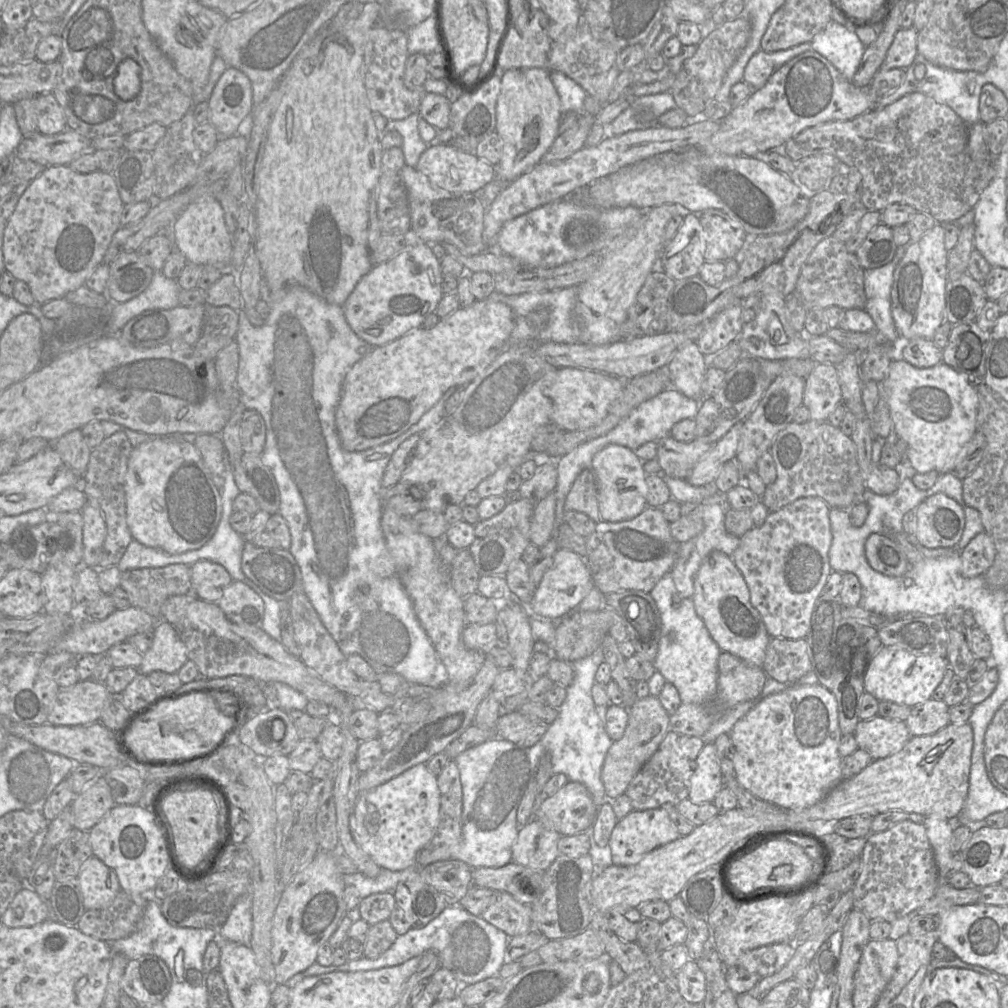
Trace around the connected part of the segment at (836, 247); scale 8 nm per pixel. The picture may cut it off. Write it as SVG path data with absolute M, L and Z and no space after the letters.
M832 235L821 240L804 262L796 282L795 293L805 307L825 309L838 306L847 309L865 309L864 269L857 257L846 250L845 243Z

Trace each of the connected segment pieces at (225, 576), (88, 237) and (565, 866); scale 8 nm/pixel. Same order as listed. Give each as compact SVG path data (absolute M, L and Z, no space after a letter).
M209 560L190 565L190 578L197 597L210 603L216 603L234 581L222 565Z
M64 164L45 167L19 197L14 212L6 222L2 246L5 270L29 286L35 304L39 306L53 299L64 298L67 293L84 285L103 262L113 234L121 227L123 206L111 173L98 170L79 173Z
M559 854L544 871L543 892L540 898L531 905L531 920L534 930L541 932L548 940L570 938L585 931L590 925L591 915L594 910L590 900L590 889L594 876L595 867L589 854L578 857Z

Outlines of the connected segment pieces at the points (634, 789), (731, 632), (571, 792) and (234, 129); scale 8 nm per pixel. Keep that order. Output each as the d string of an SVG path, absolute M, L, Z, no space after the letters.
M669 730L658 750L632 779L625 794L631 800L633 810L660 808L664 803L679 804L688 798L690 778L696 768L696 760L706 742L703 737L687 736Z
M718 550L706 556L694 580L692 600L696 613L722 651L729 652L750 665L763 666L771 636L760 613L752 606L749 588L730 556Z
M568 781L554 794L539 802L534 818L562 835L589 832L598 807L580 782Z
M227 67L218 79L208 100L210 124L220 138L228 138L239 131L239 125L253 110L252 86L240 70Z

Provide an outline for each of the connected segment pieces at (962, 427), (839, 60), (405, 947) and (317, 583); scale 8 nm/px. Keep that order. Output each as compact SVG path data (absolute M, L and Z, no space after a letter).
M901 358L890 363L888 376L879 384L888 401L893 434L905 442L906 455L916 472L919 474L929 471L936 471L939 474L953 472L959 453L977 431L978 394L976 387L967 381L966 375L943 361L933 367L917 368Z
M832 20L809 42L772 52L770 56L777 69L804 52L815 51L826 58L845 79L851 81L865 50L866 47L854 32Z
M460 905L447 906L436 918L423 928L411 928L403 935L398 935L394 943L378 958L361 957L348 960L343 965L322 966L315 962L305 971L295 974L285 985L293 988L305 977L326 974L335 971L356 972L375 970L403 964L426 951L435 951L440 967L450 970L460 985L475 984L486 978L497 976L505 962L505 951L509 937L481 916L474 916Z
M262 277L261 299L268 303L270 314L260 327L249 322L244 310L235 310L239 315L235 337L239 347L237 388L240 403L246 409L259 412L265 422L266 439L261 459L273 473L279 488L279 513L290 530L289 551L300 567L303 591L346 657L360 655L376 674L393 673L402 676L407 683L441 687L447 676L399 578L381 528L382 478L393 452L402 442L446 415L445 403L459 386L447 389L415 424L396 438L361 451L345 450L335 421L343 382L349 369L375 347L352 330L342 306L327 302L303 286L291 284L270 291Z

